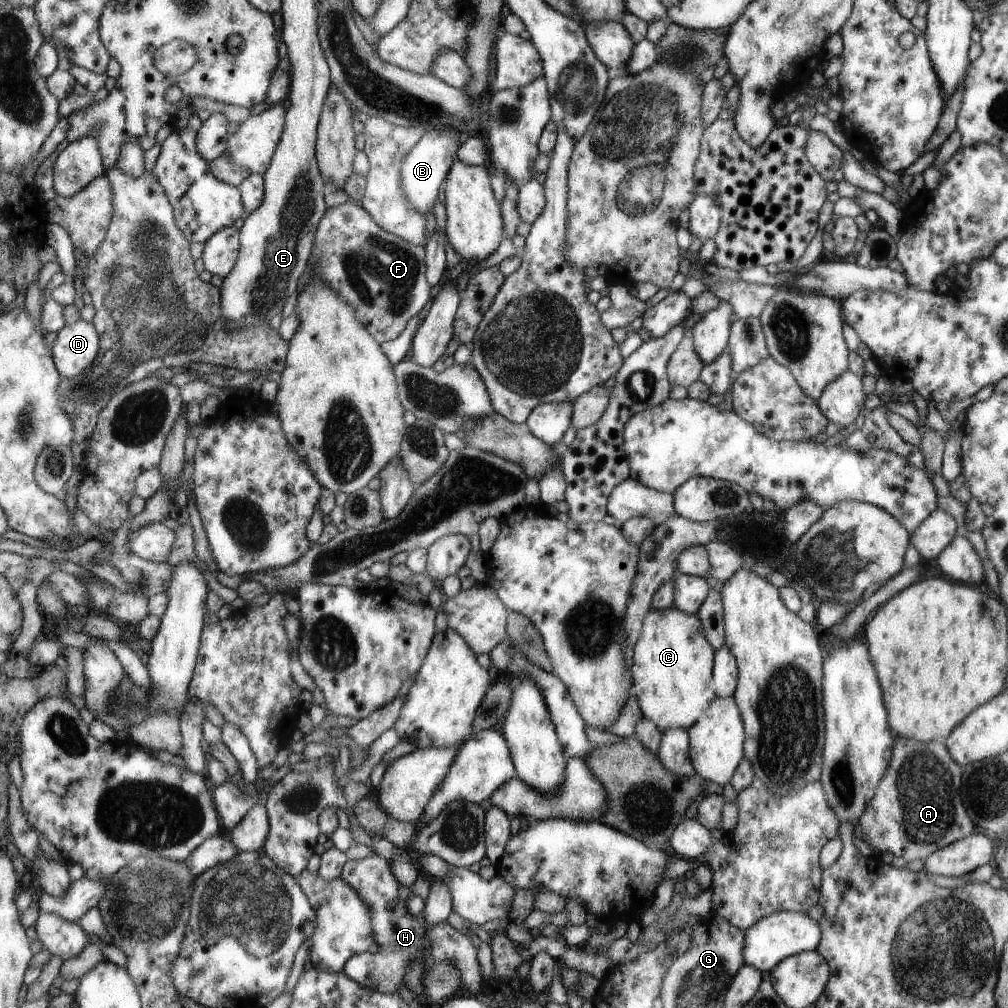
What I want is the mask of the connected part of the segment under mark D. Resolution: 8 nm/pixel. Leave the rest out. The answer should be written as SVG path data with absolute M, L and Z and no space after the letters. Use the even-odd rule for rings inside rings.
M80 319L76 323L67 323L58 333L54 345L54 360L58 365L58 370L62 372L62 376L65 378L82 375L100 356L101 342L101 332L98 332L98 328L93 322Z

